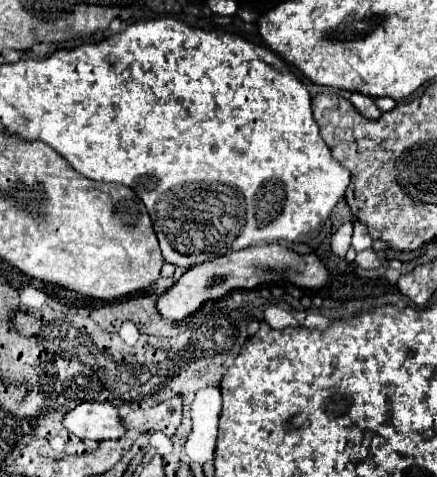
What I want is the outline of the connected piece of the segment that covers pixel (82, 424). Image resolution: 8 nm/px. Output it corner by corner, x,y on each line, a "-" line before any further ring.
86,401
64,413
62,425
82,441
118,439
126,433
118,417
118,409
110,403

